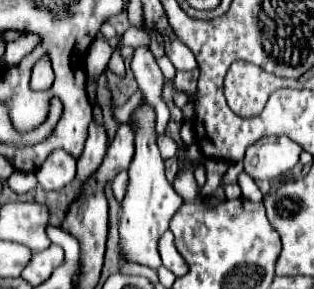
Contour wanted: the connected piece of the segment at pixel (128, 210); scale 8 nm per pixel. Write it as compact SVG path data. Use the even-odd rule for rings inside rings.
M142 107L140 111L136 111L134 131L136 131L136 153L128 169L130 183L120 207L120 249L122 249L120 263L138 263L150 269L158 269L162 265L158 253L158 239L168 229L170 215L178 211L182 199L164 177L164 163L156 145L152 107Z

